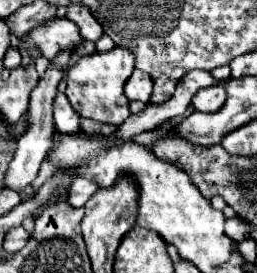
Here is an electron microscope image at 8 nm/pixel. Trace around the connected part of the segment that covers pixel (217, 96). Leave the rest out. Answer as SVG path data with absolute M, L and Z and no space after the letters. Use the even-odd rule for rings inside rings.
M207 87L207 89L201 89L191 105L195 111L201 111L201 113L213 113L213 111L219 111L225 103L225 89L223 87Z

